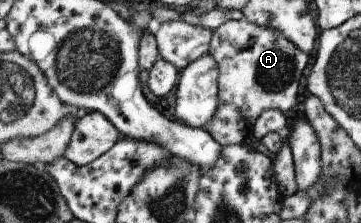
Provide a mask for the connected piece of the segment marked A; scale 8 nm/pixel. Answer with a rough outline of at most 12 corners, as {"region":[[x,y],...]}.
{"region":[[212,30],[217,106],[202,127],[249,145],[262,111],[292,111],[308,54],[280,31]]}

